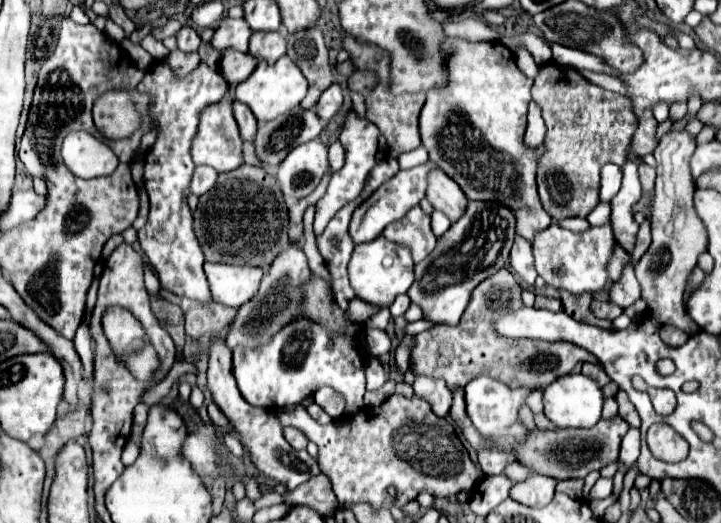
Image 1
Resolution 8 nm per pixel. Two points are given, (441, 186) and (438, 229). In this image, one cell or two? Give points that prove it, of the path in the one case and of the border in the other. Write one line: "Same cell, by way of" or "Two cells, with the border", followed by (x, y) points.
Two cells, with the border (435, 209), (440, 210), (441, 213), (446, 214), (446, 216), (449, 218), (449, 221), (451, 222), (451, 225)

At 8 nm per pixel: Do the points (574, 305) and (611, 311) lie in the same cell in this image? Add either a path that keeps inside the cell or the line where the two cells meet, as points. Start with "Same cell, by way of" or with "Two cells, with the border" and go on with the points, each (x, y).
Two cells, with the border (595, 298), (592, 300), (591, 303), (591, 311), (598, 318), (608, 319), (612, 321)

